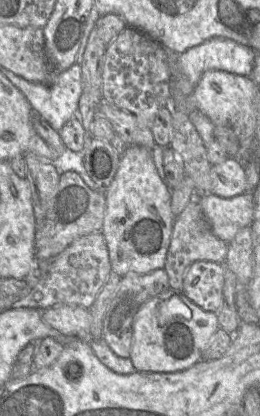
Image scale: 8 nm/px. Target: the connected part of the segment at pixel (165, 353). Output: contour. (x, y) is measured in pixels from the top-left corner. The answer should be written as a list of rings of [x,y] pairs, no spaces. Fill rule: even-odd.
[[[171,288],[146,301],[133,319],[130,360],[136,371],[173,373],[202,359],[202,353],[219,329],[217,315],[204,311],[181,291]]]

